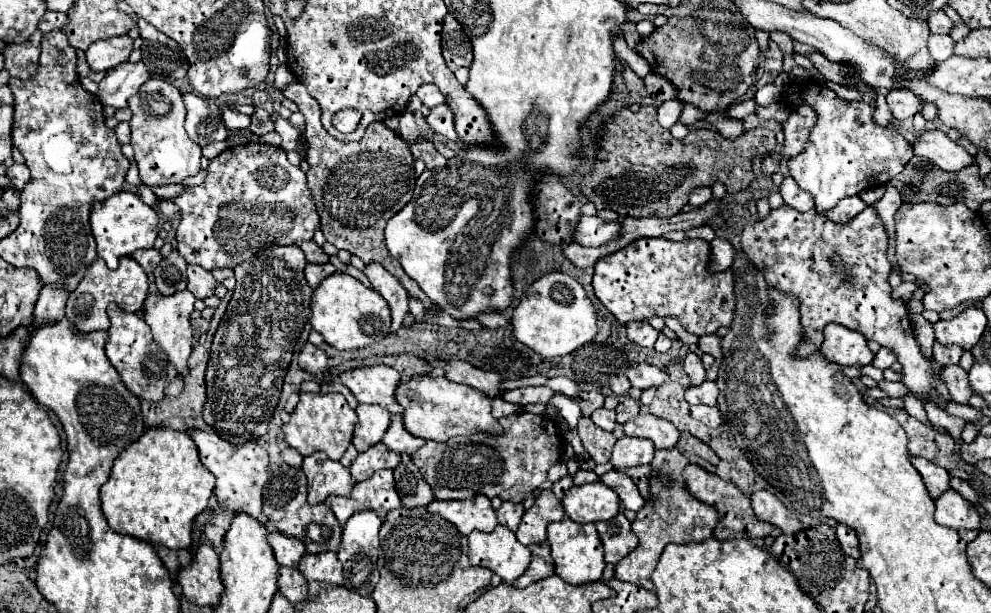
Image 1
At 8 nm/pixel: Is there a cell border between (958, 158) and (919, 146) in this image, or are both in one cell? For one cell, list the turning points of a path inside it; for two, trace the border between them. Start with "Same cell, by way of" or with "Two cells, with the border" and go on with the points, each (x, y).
Same cell, by way of (938, 148)

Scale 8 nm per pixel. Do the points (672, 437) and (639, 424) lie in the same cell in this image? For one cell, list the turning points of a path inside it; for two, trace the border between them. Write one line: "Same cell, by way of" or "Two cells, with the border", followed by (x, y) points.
Same cell, by way of (658, 423)

